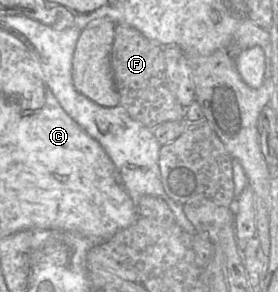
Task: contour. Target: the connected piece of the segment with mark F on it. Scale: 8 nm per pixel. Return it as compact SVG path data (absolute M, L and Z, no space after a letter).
M116 24L111 67L120 96L119 105L126 109L133 120L153 130L163 123L185 119L186 109L171 91L166 73L164 47L159 43L146 38L129 25Z

